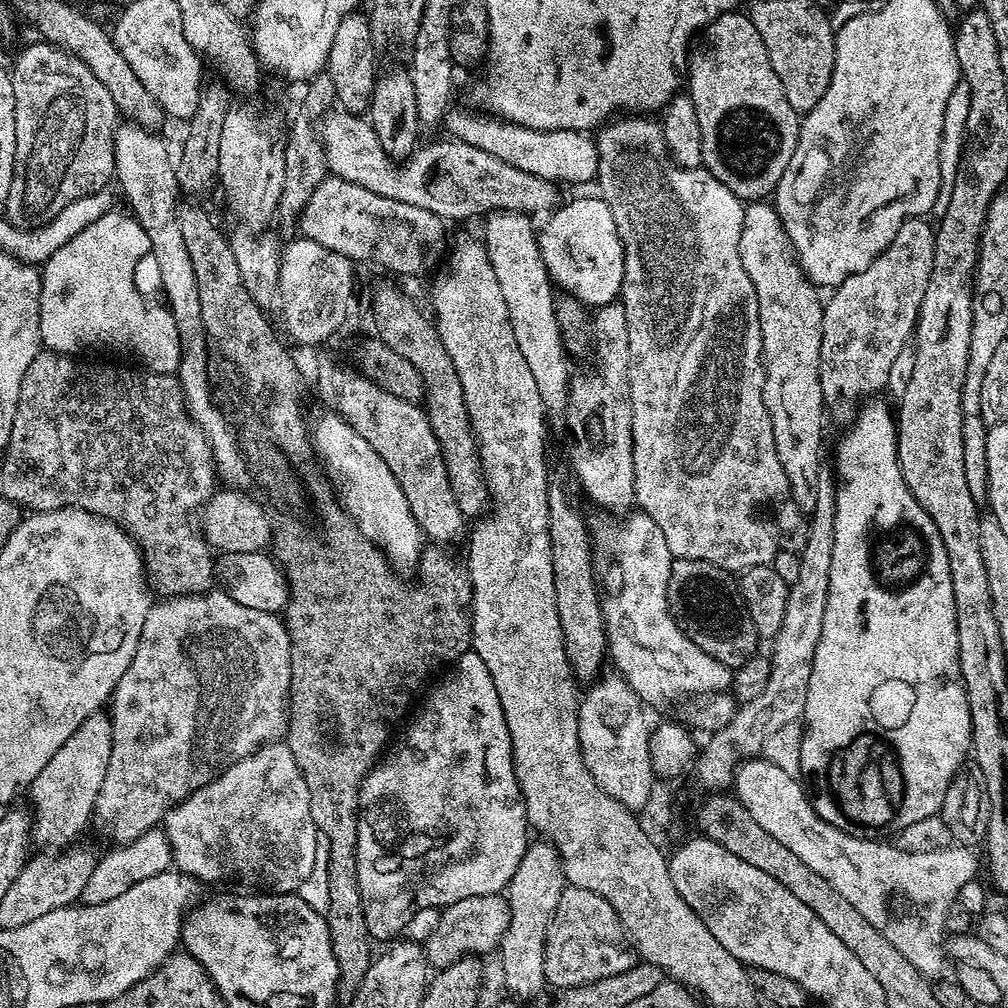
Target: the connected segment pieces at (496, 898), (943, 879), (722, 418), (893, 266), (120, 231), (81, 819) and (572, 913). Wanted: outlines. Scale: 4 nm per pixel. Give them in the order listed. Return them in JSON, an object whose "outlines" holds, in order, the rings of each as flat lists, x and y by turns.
{"outlines":[[[473,895,447,905,438,918,438,926,428,940,423,941,424,956,433,969,448,968,464,956,483,957,483,952,495,953,500,947,500,939,506,934,510,922,508,901,503,895]],[[763,758,745,759,743,763,737,767,734,773,734,795,742,806,746,806,746,810,750,810,750,818,754,818,754,822,758,822,758,826,762,826,762,830,769,832,771,837,778,838,778,841,782,842,791,853,795,853,796,857,802,858,802,861,810,866,810,870,817,871,826,882,830,883,830,886,832,886,834,890,837,890,838,894,842,895,842,898,850,902,850,904,854,906,854,908,858,910,858,912,862,914,862,916,866,918,866,920,870,922,891,945,895,946,896,950,901,951,902,956,905,957,915,969,919,970,925,978,936,978,940,976,938,974,944,968,944,960,946,961,946,950,943,946,946,938,946,915,953,903,959,899,962,886,964,886,966,882,974,880,978,874,976,873,978,870,976,866,976,856,972,853,975,851,973,851,971,847,951,846,944,849,933,850,930,853,907,853,896,848,895,843,892,842,888,842,888,844,879,844,881,841,876,838,851,836,845,829,830,826,830,822,826,822,812,809,812,801,809,793,806,791,805,785,801,783,797,777,786,774,786,770,782,770,782,766,774,766,774,762,770,762]],[[621,115,619,118,605,123,603,127,595,133,594,139,596,141,596,180,598,181,598,185,600,184,598,195,609,204,610,211,614,216,614,222,617,223,618,234,621,236,621,244,624,247,625,252,625,276,622,291,622,303,626,310,626,330,630,334,628,393,630,394,630,402,632,403,632,457,634,458,634,490,636,491,636,495,634,497,635,503,639,505,643,512,645,512,650,518,654,518,654,522,658,522,658,526,662,530,662,534,666,534,666,546,670,550,670,554,676,560,699,560,701,564,714,564,721,570,727,570,727,568,729,568,733,574,739,574,746,568,762,566,763,564,771,564,778,549,777,541,773,536,773,525,771,523,763,524,762,521,755,520,752,515,755,514,756,508,762,507,763,504,768,504,771,500,776,502,781,498,787,497,790,489,786,482,786,470,782,470,782,462,778,462,778,450,774,450,774,434,772,433,772,427,770,426,770,418,766,414,766,406,762,402,762,386,764,385,764,355,762,354,762,330,760,329,760,319,758,318,757,295,754,294,754,284,750,282,750,274,746,274,746,270,742,270,742,254,738,254,738,242,742,238,742,222,744,221,744,209,746,207,745,201,739,200,733,192,726,190,726,186,722,186,722,182,718,182,718,178,714,178,710,175,707,168,703,166,697,166,697,168,679,168,678,165,671,164,671,162,664,157,666,141,661,121,653,118,651,115]],[[924,218,907,220,898,230,894,242,890,242,890,246,886,246,886,250,878,254,878,258,874,258,870,266,866,266,866,270,850,274,846,282,831,289,829,296,832,297,829,300,827,297,822,314,820,385,831,423,833,420,836,424,844,424,843,426,851,425,865,401,885,391,894,358,913,339,916,317,920,315,920,303,926,294,926,282,930,278,934,262,936,233,933,225,928,225,928,222]],[[120,210,108,212,102,218,98,218,98,222,94,222,94,226,88,226,86,230,82,230,82,234,78,234,74,238,70,238,70,242,66,242,66,246,62,246,62,250,50,254,50,258,42,265,42,294,40,295,40,338,43,347,50,352,59,352,61,354,84,354,87,348,101,348,104,352,113,352,116,356,129,356,137,365,143,366,149,372,161,372,167,376,179,373,180,371,180,335,178,334,178,326,174,322,171,312,160,308,148,308,148,304,144,301,144,296,140,293,140,288,136,285,136,267,140,264,140,259,147,257,150,253,150,238,146,238,146,230,142,230,142,226,136,221,135,216,125,214,123,216]],[[103,711,95,712,55,752,54,758,38,770,38,778,30,786,31,811,34,813,32,839,44,850,64,850,80,836,80,831,93,819,98,790,102,790,102,778,110,766,112,745,112,721]],[[565,887,544,943,545,981,556,990,577,988,598,982,598,978,610,978,610,974,622,974,622,970,630,970,633,963,634,949,614,906,594,894,594,890]]]}

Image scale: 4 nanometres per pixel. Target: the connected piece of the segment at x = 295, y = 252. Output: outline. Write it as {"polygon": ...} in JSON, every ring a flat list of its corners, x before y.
{"polygon":[[297,238,283,245,280,253,280,273,274,293,274,305,280,315,279,327,284,327,285,337,293,336,304,344,324,344,348,320,348,311,352,308,352,287,356,284,356,272,353,261,347,260,334,250,326,250,326,246,318,246,318,242]]}

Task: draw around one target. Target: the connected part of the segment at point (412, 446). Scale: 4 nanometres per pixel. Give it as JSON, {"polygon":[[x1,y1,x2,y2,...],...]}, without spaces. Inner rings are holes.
{"polygon":[[324,360,317,366,316,392,323,407,338,413,358,434,362,434,378,458,390,466,390,474,398,478,398,486,402,486,402,494,406,494,406,502,421,532,433,545,449,546,460,535,465,535,466,517,458,510,458,502,454,502,454,490,450,490,440,443,434,438,434,430,420,404,394,398,394,394,382,390,382,386,374,386,374,382,355,367,348,365,347,368,336,360]]}

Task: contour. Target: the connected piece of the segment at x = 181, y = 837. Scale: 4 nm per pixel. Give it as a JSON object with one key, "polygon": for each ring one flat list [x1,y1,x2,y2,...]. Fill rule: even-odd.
{"polygon":[[269,742,263,746,254,755,242,758,238,762,234,762,231,766,224,769,223,772,217,774,213,780,206,786,202,786,197,792,191,792,185,800,172,805,168,811,168,815,162,821,162,827,168,841,172,847,173,865,184,875,192,876,201,883,207,882,224,882,226,880,240,880,250,884,258,884,266,886,273,893,290,892,295,893,310,876,314,870,314,854,316,853,316,823,310,814,310,790,306,790,306,782,304,775,300,772,298,762,294,762,294,754,289,750,287,743]]}

